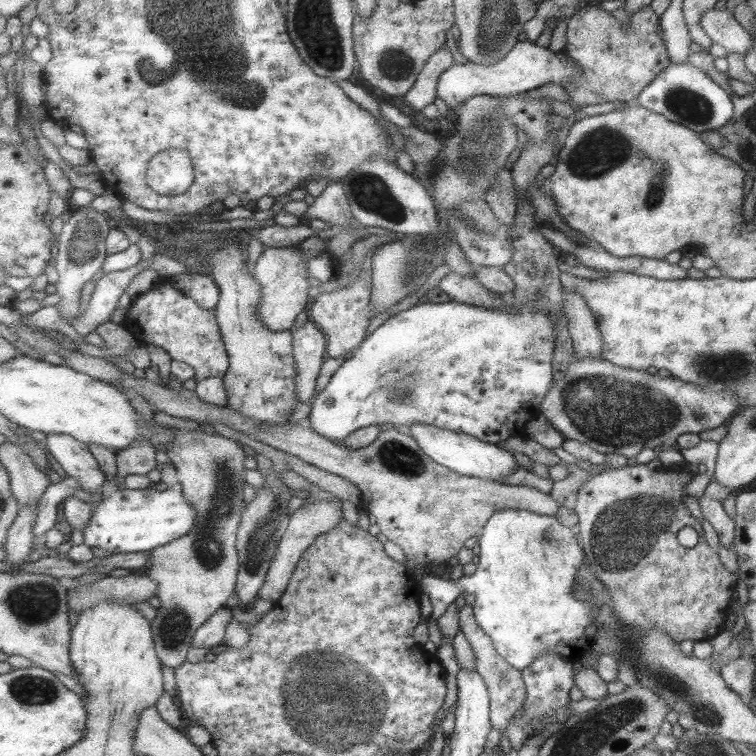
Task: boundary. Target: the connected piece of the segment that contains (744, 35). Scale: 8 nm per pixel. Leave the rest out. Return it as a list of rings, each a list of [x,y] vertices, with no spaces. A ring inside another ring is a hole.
[[[711,8],[701,14],[701,25],[712,42],[718,43],[729,53],[745,52],[752,46],[753,35],[748,32],[727,9]]]

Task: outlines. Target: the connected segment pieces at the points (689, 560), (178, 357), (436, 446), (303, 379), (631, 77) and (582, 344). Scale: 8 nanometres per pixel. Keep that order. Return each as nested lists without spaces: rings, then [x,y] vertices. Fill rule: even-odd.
[[[637,462],[635,465],[605,468],[604,471],[581,484],[578,490],[577,503],[574,508],[579,518],[579,523],[576,526],[578,538],[580,539],[581,548],[584,550],[587,564],[598,580],[600,580],[602,584],[606,584],[606,588],[611,592],[613,607],[619,621],[623,625],[640,627],[646,630],[656,627],[661,631],[666,631],[679,643],[682,640],[688,639],[692,641],[709,640],[724,629],[727,617],[730,614],[732,595],[736,592],[739,579],[736,574],[730,573],[730,571],[722,565],[718,557],[718,551],[713,551],[706,542],[706,537],[704,537],[704,531],[702,530],[702,523],[692,516],[692,513],[684,503],[684,488],[690,484],[690,480],[693,479],[693,476],[694,473],[691,473],[690,470],[687,469],[687,462],[683,465],[662,466],[655,470],[650,470],[646,464]],[[684,526],[692,526],[699,534],[699,541],[693,548],[686,548],[678,543],[678,532],[680,532]]]
[[[162,278],[154,290],[134,300],[125,321],[128,330],[134,332],[142,343],[165,349],[173,361],[181,361],[196,368],[195,380],[200,384],[210,378],[224,379],[231,368],[231,357],[218,320],[218,310],[202,309],[173,283],[172,278]]]
[[[414,423],[407,430],[411,436],[418,440],[422,449],[430,455],[432,460],[446,468],[454,469],[454,472],[462,473],[464,476],[477,476],[485,479],[498,481],[499,478],[512,474],[519,464],[513,457],[514,454],[490,444],[490,442],[479,440],[477,437],[464,434],[464,432],[452,432],[440,428],[438,425],[428,423]]]
[[[309,320],[300,328],[293,328],[292,334],[297,356],[299,400],[310,400],[314,404],[318,380],[326,365],[326,356],[330,356],[328,336],[316,322]]]
[[[585,5],[585,8],[578,10],[577,17],[568,22],[567,43],[564,51],[575,64],[579,65],[579,75],[566,81],[563,87],[574,107],[581,108],[616,101],[634,102],[640,91],[644,90],[654,77],[671,63],[667,48],[660,37],[660,31],[657,29],[659,14],[650,7],[642,7],[630,13],[629,17],[630,24],[622,25],[610,11],[604,11],[597,5]]]
[[[566,292],[564,309],[569,321],[568,329],[573,341],[574,353],[578,359],[596,359],[602,355],[602,336],[598,323],[586,301],[575,292]]]

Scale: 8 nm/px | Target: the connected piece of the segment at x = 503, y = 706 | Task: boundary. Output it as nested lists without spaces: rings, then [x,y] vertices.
[[[464,604],[464,606],[458,610],[458,614],[459,630],[463,632],[466,640],[470,643],[476,659],[475,670],[483,676],[487,684],[491,725],[494,729],[506,729],[508,724],[514,722],[514,712],[520,709],[525,703],[527,688],[523,681],[521,670],[508,664],[508,661],[504,660],[502,656],[498,654],[493,640],[475,621],[473,606]]]

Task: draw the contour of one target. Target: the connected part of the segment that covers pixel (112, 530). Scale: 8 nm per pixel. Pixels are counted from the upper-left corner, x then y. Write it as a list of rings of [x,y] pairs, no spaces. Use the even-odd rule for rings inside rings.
[[[180,482],[172,488],[120,488],[95,508],[84,530],[85,544],[116,554],[146,552],[187,535],[194,528],[196,517],[197,510],[187,502]]]

